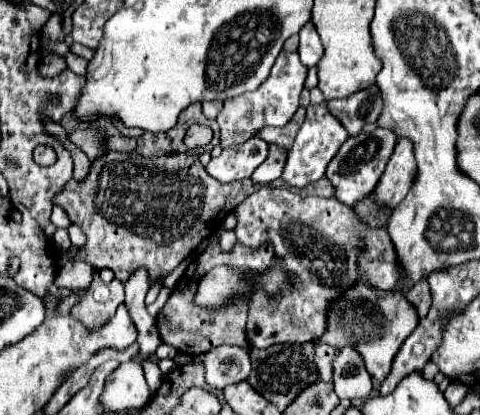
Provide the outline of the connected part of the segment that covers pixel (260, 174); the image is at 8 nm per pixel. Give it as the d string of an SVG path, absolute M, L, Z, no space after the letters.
M270 144L269 154L265 162L253 172L251 180L257 182L257 184L269 184L269 182L279 179L281 170L283 170L283 164L285 164L285 158L287 158L286 149Z

